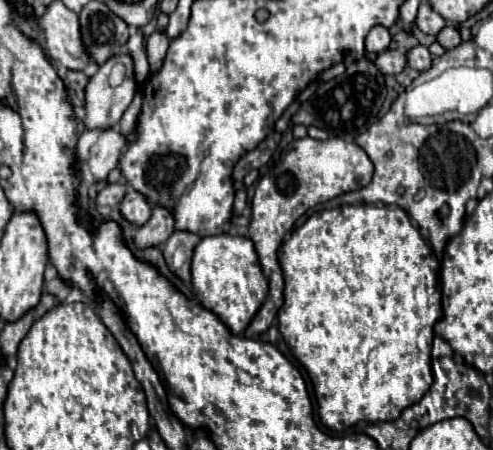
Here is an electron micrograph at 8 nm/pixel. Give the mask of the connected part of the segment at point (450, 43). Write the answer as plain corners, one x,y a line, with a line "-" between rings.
446,25
446,27
436,35
436,41
438,41
444,49
454,49
454,47
460,43
460,33
458,33
458,29

